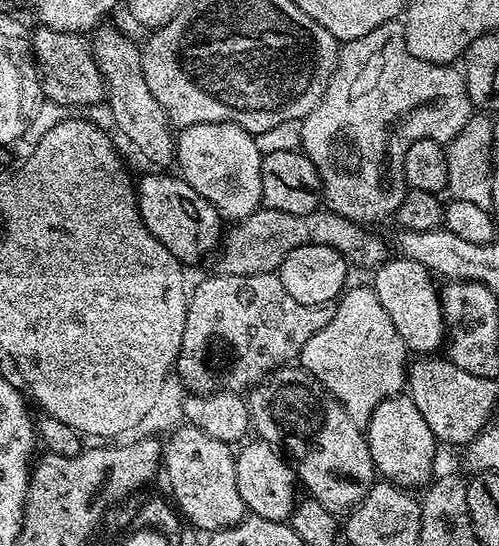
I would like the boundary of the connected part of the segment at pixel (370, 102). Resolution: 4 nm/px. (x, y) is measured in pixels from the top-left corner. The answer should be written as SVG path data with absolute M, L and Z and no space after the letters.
M402 22L382 23L377 29L365 33L365 37L357 37L356 40L349 40L340 46L339 63L336 65L336 71L333 73L320 103L301 120L301 151L302 154L309 157L309 161L313 161L313 165L319 171L319 179L323 182L321 199L326 210L336 211L338 215L344 215L354 223L375 225L371 223L377 222L378 219L390 220L401 205L401 201L407 196L409 188L407 182L403 180L403 166L405 165L405 153L409 149L409 145L413 145L413 141L421 141L422 139L432 139L446 145L450 143L453 137L457 137L457 133L461 133L461 129L465 129L465 121L469 121L472 114L473 108L469 101L469 93L465 89L462 70L455 65L430 63L413 57L403 45Z

